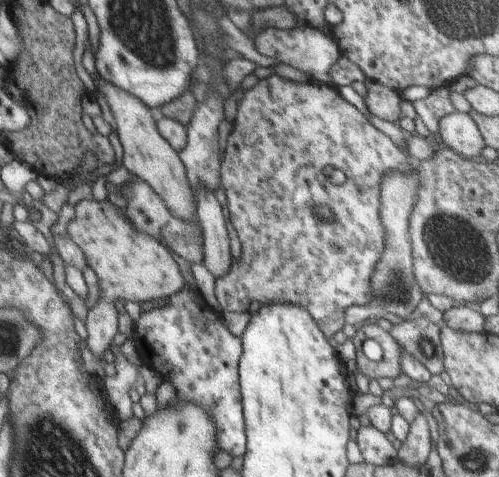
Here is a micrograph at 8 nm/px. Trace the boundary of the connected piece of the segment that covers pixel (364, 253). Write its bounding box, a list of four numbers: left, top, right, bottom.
[214,74,413,338]

